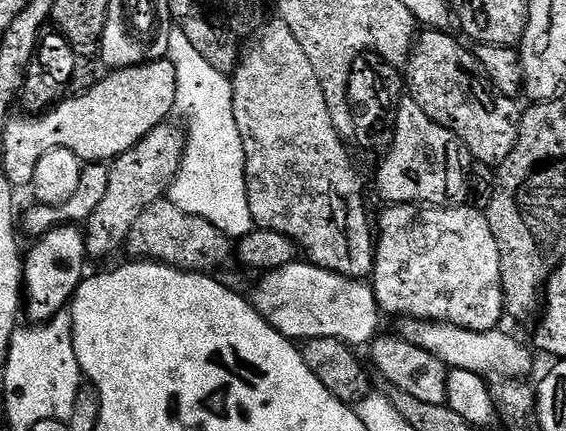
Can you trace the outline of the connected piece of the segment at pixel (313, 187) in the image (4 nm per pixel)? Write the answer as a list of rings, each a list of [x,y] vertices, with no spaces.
[[[280,19],[273,22],[257,37],[253,46],[244,50],[243,56],[238,60],[236,69],[232,70],[231,80],[234,95],[235,122],[238,123],[239,135],[242,136],[243,151],[246,157],[246,191],[250,204],[253,224],[258,229],[270,229],[279,235],[287,235],[297,244],[298,250],[307,258],[308,264],[318,265],[332,273],[338,273],[344,277],[350,277],[353,281],[365,281],[373,272],[373,255],[375,252],[375,233],[371,228],[365,211],[365,187],[361,183],[361,177],[353,166],[353,157],[349,154],[346,138],[335,131],[335,123],[331,123],[331,111],[327,111],[327,99],[323,99],[323,87],[319,87],[319,78],[315,75],[315,67],[311,67],[311,59],[307,59],[303,47],[299,47],[299,39],[291,35],[291,27]]]

